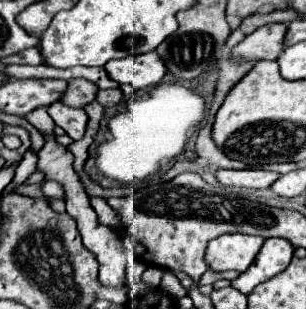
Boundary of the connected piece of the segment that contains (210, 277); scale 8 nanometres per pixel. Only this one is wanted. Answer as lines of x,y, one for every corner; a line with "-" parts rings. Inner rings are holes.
207,271
201,279
199,279
199,285
205,285
205,283
215,283
217,279
237,279
239,275
237,273
231,273
231,271
227,271
227,273
215,273
215,271

